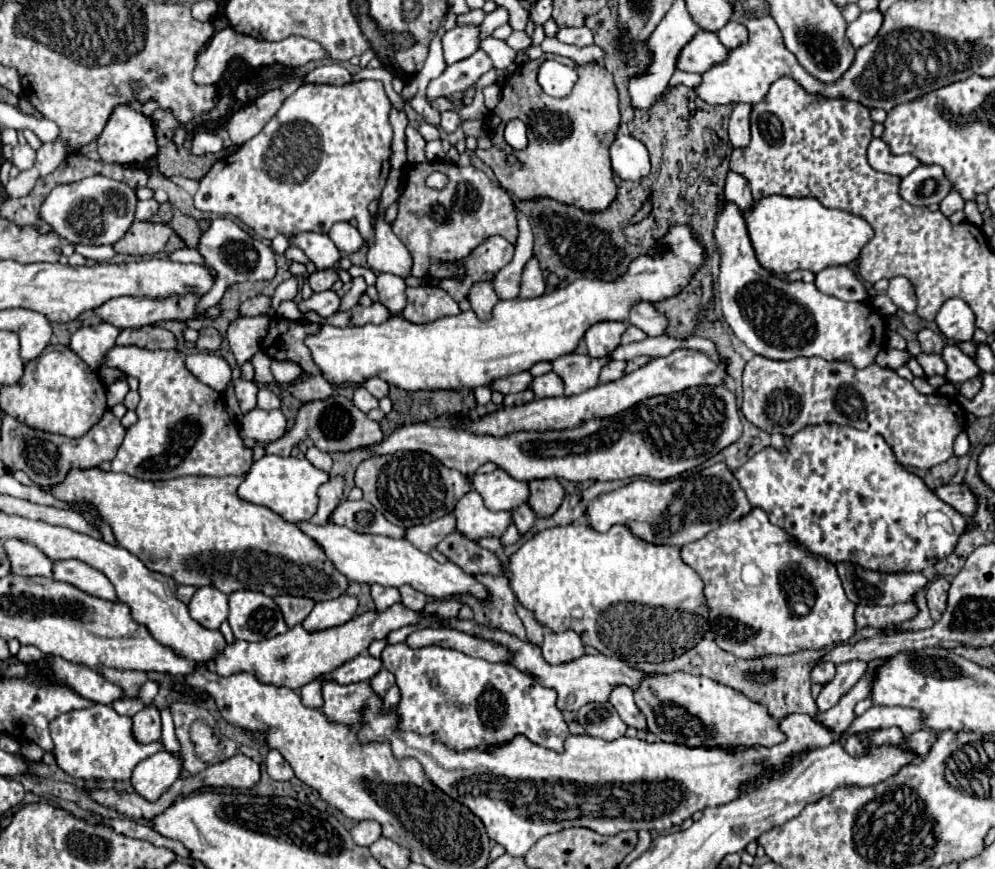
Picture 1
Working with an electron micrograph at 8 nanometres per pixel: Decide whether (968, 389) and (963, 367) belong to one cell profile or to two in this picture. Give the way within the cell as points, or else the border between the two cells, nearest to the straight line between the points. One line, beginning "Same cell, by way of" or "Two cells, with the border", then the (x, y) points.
Two cells, with the border (957, 386), (963, 384), (963, 382), (967, 382), (967, 380), (974, 379), (974, 377), (981, 376)

